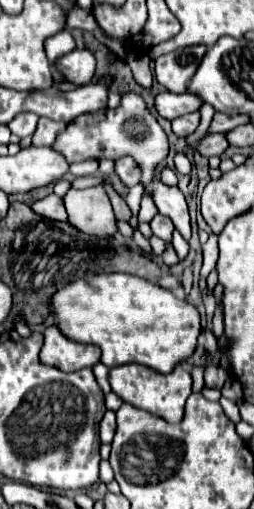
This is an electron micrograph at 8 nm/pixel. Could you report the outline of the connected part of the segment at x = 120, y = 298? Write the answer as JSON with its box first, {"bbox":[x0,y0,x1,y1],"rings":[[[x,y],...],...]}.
{"bbox":[52,273,202,373],"rings":[[[130,273],[94,275],[90,279],[78,279],[66,285],[52,297],[52,313],[56,317],[56,325],[68,339],[98,345],[101,349],[101,362],[106,367],[140,363],[156,369],[158,373],[170,373],[178,363],[192,357],[198,345],[198,335],[202,331],[202,319],[194,305],[178,299],[172,291]]]}

